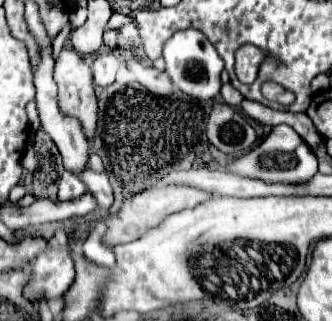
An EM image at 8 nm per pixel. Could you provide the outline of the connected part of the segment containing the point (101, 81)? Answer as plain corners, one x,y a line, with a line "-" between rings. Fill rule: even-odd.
100,54
94,60
92,70
94,70
94,84
108,86
108,84
114,82
114,76
116,76
116,70
118,70
118,60
112,54

